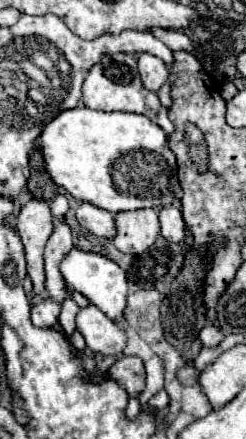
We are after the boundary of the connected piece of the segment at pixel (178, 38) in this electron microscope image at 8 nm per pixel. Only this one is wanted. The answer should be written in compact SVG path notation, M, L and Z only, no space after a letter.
M152 27L148 29L148 33L152 33L156 39L160 39L166 47L170 47L172 51L176 49L184 49L184 51L192 51L192 43L188 39L188 35L184 35L182 31L174 31L174 29L160 29L160 27Z

